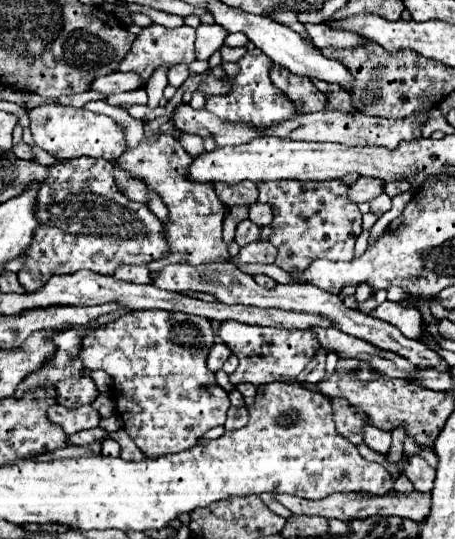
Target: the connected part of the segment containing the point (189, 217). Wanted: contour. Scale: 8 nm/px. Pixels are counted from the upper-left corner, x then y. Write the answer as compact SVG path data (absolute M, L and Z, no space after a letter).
M160 133L158 141L154 143L148 143L144 139L140 147L126 151L116 161L118 167L124 167L124 171L132 173L136 179L152 187L168 207L168 223L164 223L164 235L168 241L168 249L172 249L172 253L168 253L168 257L162 257L160 261L152 261L148 265L150 273L158 273L164 265L172 263L202 265L224 261L224 257L228 257L228 249L222 241L222 221L226 215L226 205L220 201L220 197L216 197L214 185L188 181L188 177L184 177L188 161L192 161L192 157L182 149L179 140L164 133Z

